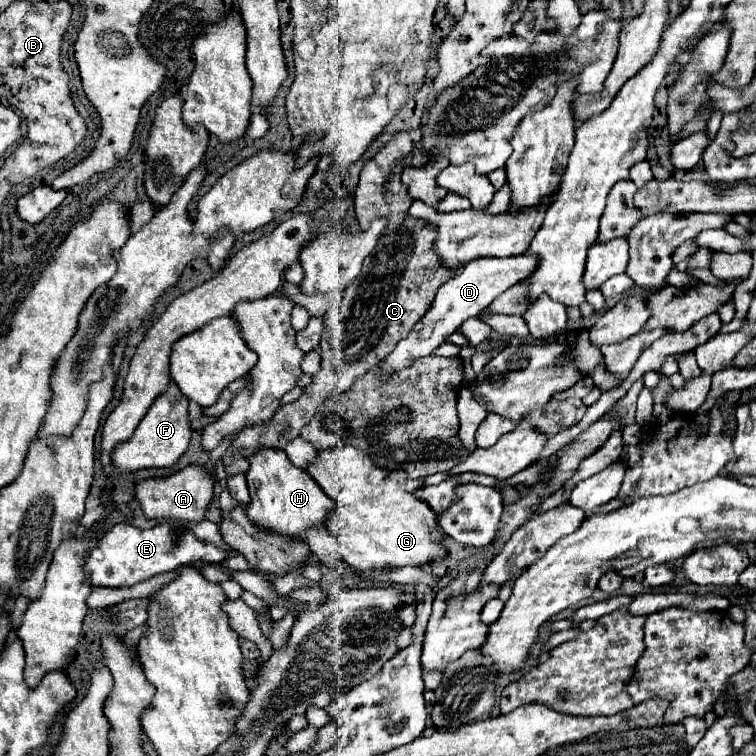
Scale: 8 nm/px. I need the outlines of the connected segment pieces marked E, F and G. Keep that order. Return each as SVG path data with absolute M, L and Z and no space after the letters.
M117 523L91 549L83 569L87 573L87 581L91 583L91 587L131 587L135 583L147 581L153 575L177 569L191 561L217 563L223 559L223 551L219 551L211 543L199 541L191 531L177 539L167 523L159 523L151 529L137 529L129 523Z
M171 381L165 393L157 397L157 401L151 405L135 433L125 441L119 443L113 449L113 469L119 475L129 475L139 469L163 469L163 467L173 467L179 457L187 451L189 441L191 441L191 427L189 427L189 417L187 417L187 397L179 391L179 387Z
M341 445L335 449L319 451L317 461L307 467L307 473L319 483L319 487L335 501L335 509L329 515L327 527L331 535L339 543L341 557L357 571L385 571L385 569L397 569L407 565L429 565L435 561L443 561L447 557L447 551L441 543L437 515L425 501L415 497L415 489L423 485L423 479L409 479L405 471L385 471L371 463L371 459L349 445Z

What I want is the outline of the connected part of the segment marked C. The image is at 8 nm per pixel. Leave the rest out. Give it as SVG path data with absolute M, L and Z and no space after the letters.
M407 217L407 221L399 229L385 231L379 237L375 251L363 261L359 277L345 291L341 305L341 309L345 311L343 341L319 343L321 371L313 377L313 383L305 387L305 393L299 397L299 401L283 405L271 419L269 427L247 427L233 437L223 457L227 475L247 473L249 457L259 453L261 449L285 449L289 441L299 437L301 427L311 421L311 417L317 413L319 405L325 403L325 399L329 399L337 391L351 389L357 377L363 377L363 373L379 365L379 361L385 359L393 351L393 347L409 335L415 323L429 309L437 289L455 275L455 271L445 269L433 253L433 239L435 227L413 217Z

